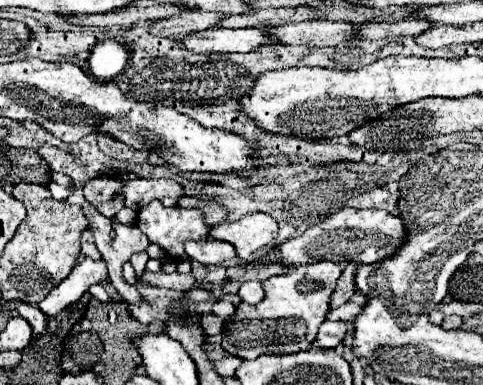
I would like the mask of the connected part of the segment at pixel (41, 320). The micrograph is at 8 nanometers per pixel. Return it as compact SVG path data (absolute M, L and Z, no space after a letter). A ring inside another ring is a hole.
M20 301L16 309L18 309L18 313L20 313L20 315L22 315L30 325L32 325L34 335L40 335L40 333L44 331L44 327L46 327L46 319L48 319L48 317L46 317L38 307Z

